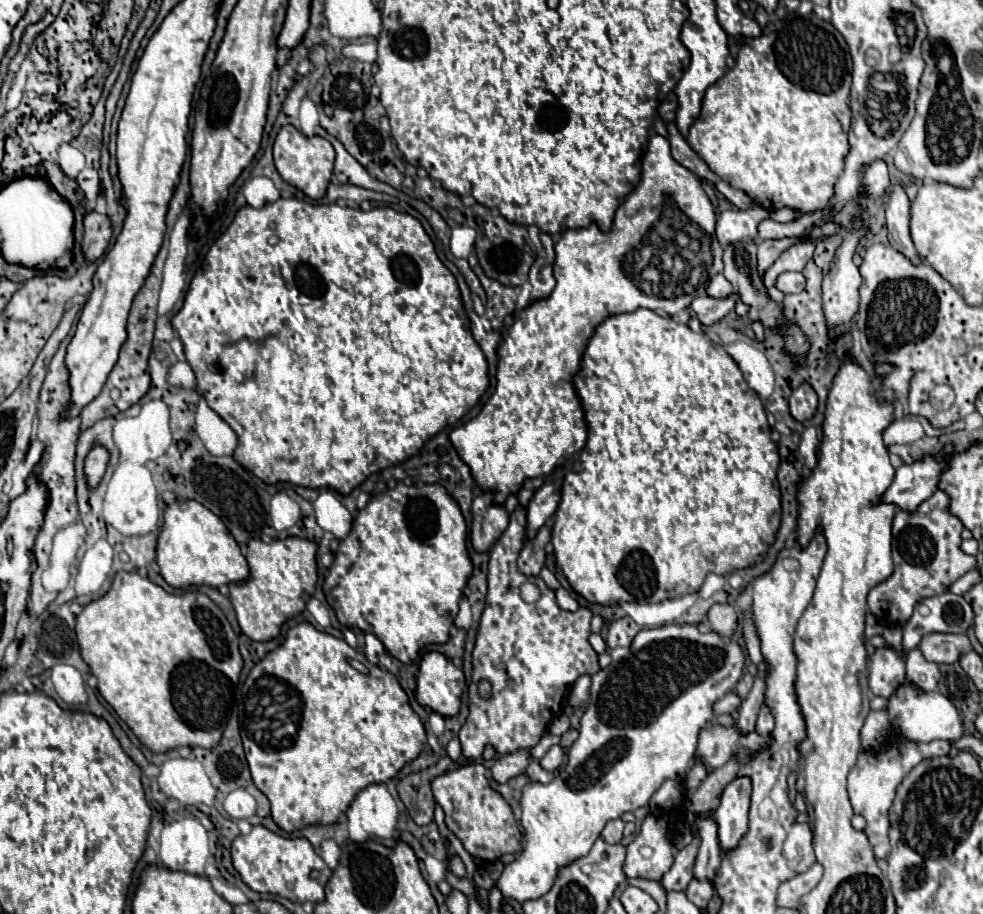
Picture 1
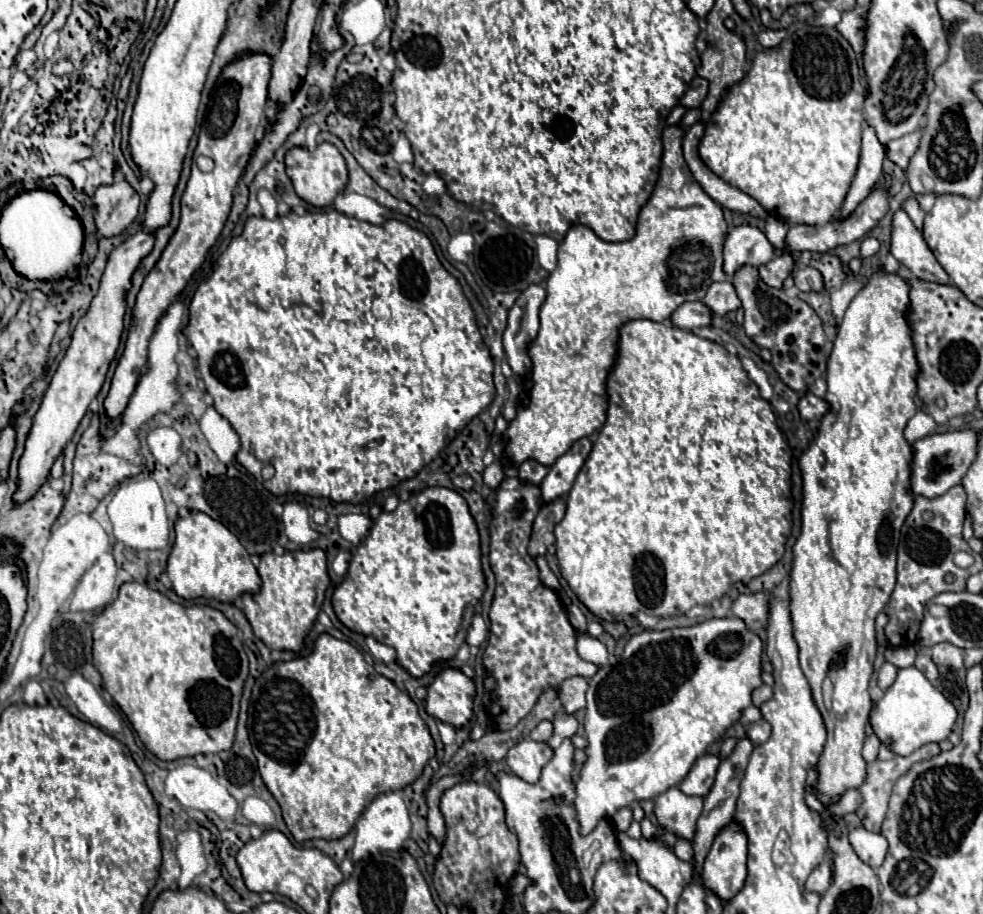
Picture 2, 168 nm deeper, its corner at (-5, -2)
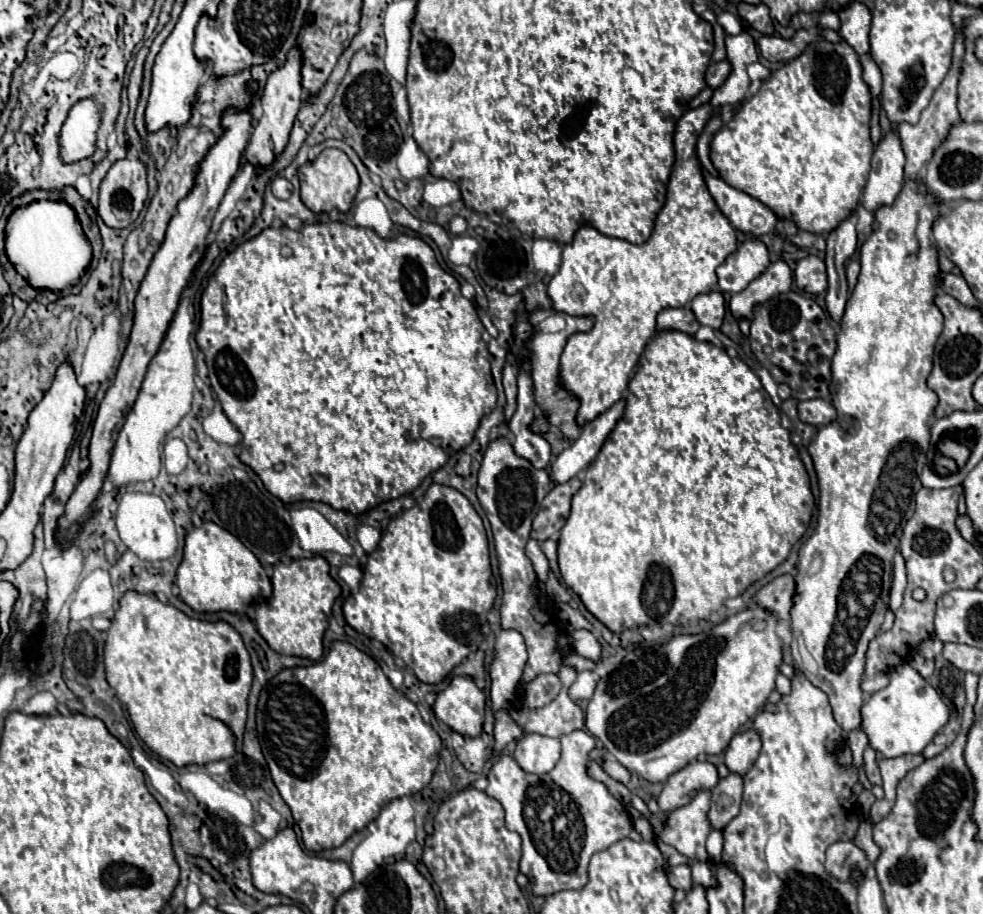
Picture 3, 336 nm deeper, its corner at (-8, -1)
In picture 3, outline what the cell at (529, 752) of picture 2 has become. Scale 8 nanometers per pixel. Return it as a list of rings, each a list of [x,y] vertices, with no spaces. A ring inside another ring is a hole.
[[[533,733],[517,741],[513,757],[525,771],[541,775],[555,767],[555,763],[559,761],[559,753],[561,753],[559,739]]]

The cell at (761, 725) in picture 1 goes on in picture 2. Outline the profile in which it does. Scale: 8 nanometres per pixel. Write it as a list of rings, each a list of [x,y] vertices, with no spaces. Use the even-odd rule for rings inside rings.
[[[760,718],[758,722],[748,726],[746,736],[758,746],[758,744],[764,744],[770,738],[770,732],[772,732],[772,726],[768,726],[768,722],[764,722],[764,718]]]

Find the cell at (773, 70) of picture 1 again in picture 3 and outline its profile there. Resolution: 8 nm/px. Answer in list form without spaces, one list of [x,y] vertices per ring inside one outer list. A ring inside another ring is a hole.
[[[819,41],[819,43],[811,43],[801,57],[789,61],[787,65],[783,65],[781,69],[773,71],[771,77],[767,81],[763,81],[761,89],[745,99],[733,119],[723,125],[715,137],[713,137],[713,143],[711,143],[711,161],[715,165],[715,169],[719,171],[721,179],[725,183],[729,183],[731,187],[759,199],[763,205],[767,205],[777,217],[781,219],[789,219],[789,221],[795,221],[795,225],[803,231],[809,231],[809,233],[815,233],[815,235],[827,235],[831,233],[843,219],[847,219],[859,205],[861,201],[861,195],[863,195],[863,187],[867,183],[867,175],[869,175],[869,169],[871,169],[871,155],[873,155],[873,141],[871,141],[871,135],[869,135],[869,129],[871,129],[871,91],[869,91],[869,85],[863,81],[863,67],[861,67],[861,61],[859,61],[859,55],[855,53],[855,49],[851,49],[851,45],[847,43],[829,43],[829,41]]]

